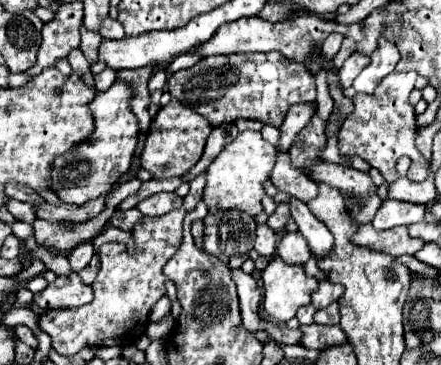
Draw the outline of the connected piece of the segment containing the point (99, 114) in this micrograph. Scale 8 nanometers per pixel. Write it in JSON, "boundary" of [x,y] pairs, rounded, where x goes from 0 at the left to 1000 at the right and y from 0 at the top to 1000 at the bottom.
{"boundary":[[[261,222],[238,255],[220,255],[202,282],[202,299],[215,326],[211,364],[170,397],[156,419],[143,419],[125,436],[116,463],[116,523],[143,556],[193,562],[220,540],[238,540],[279,474],[293,468],[302,414],[311,403],[311,321],[293,299],[302,266],[302,238],[283,222]]]}

